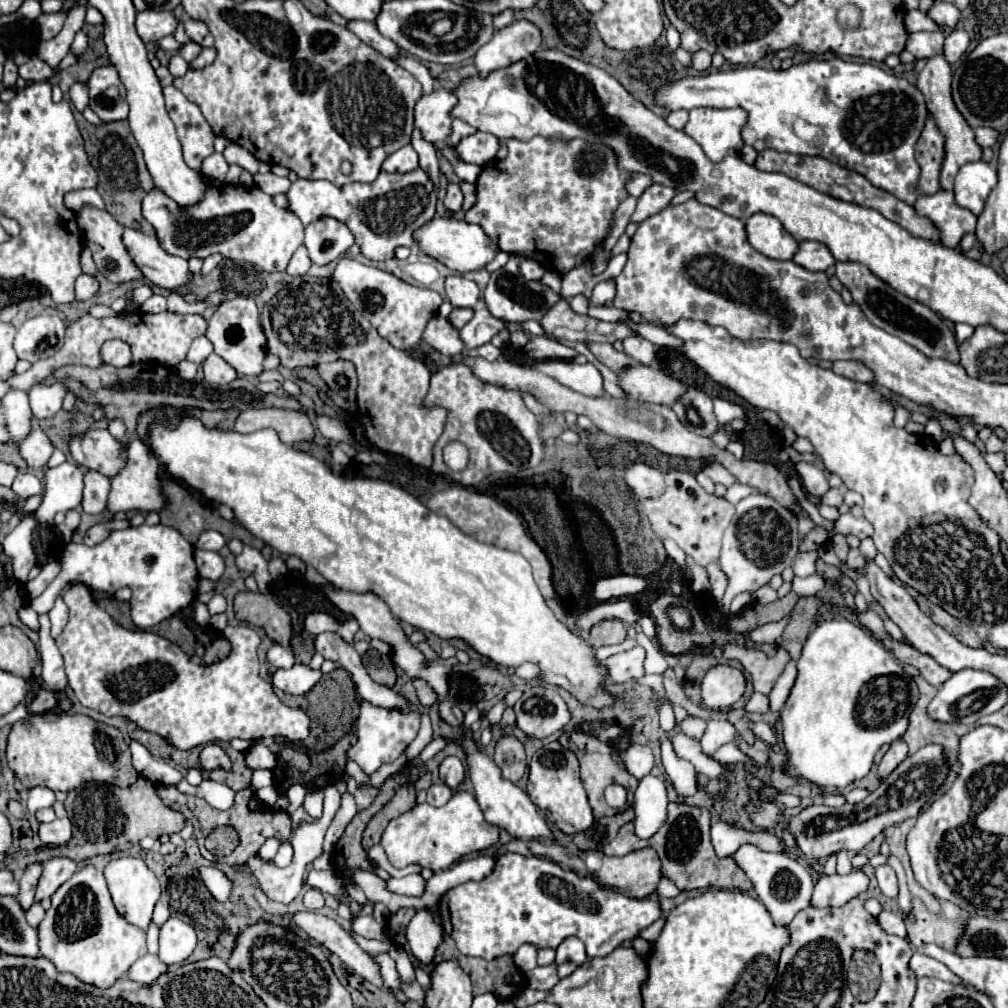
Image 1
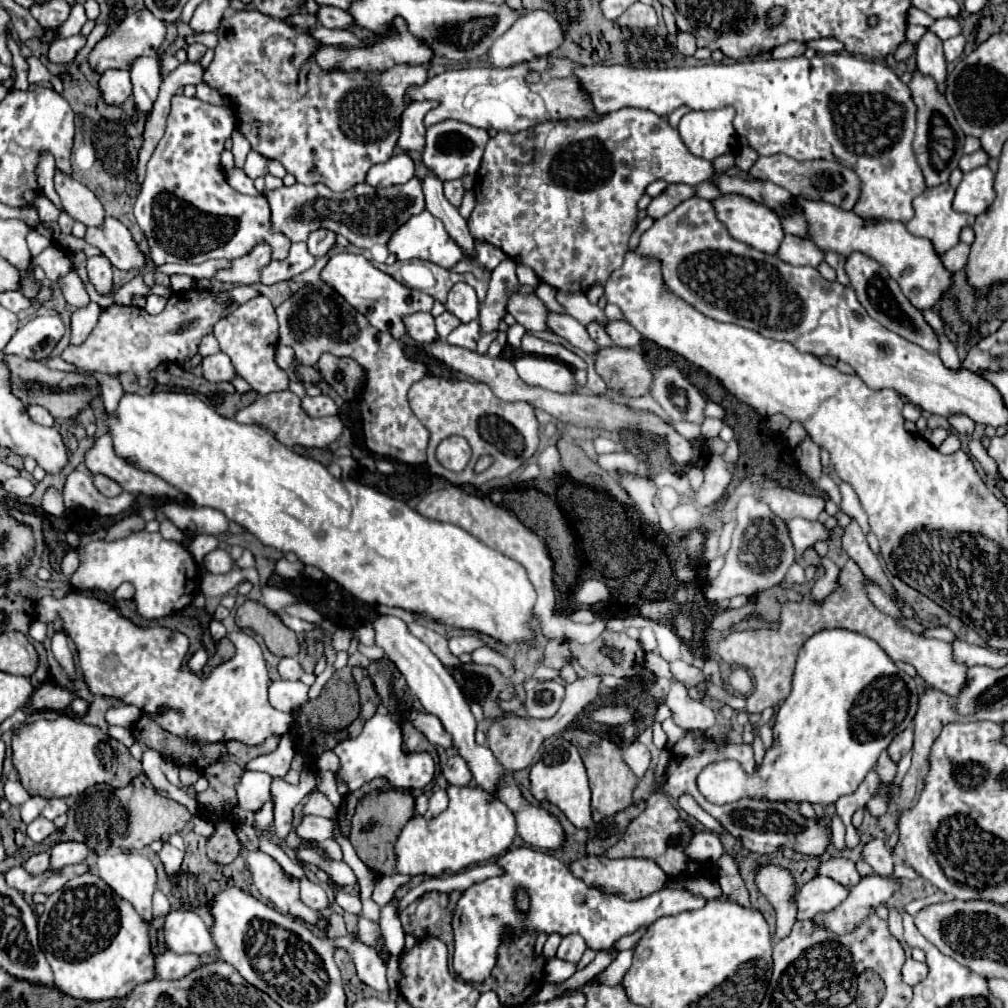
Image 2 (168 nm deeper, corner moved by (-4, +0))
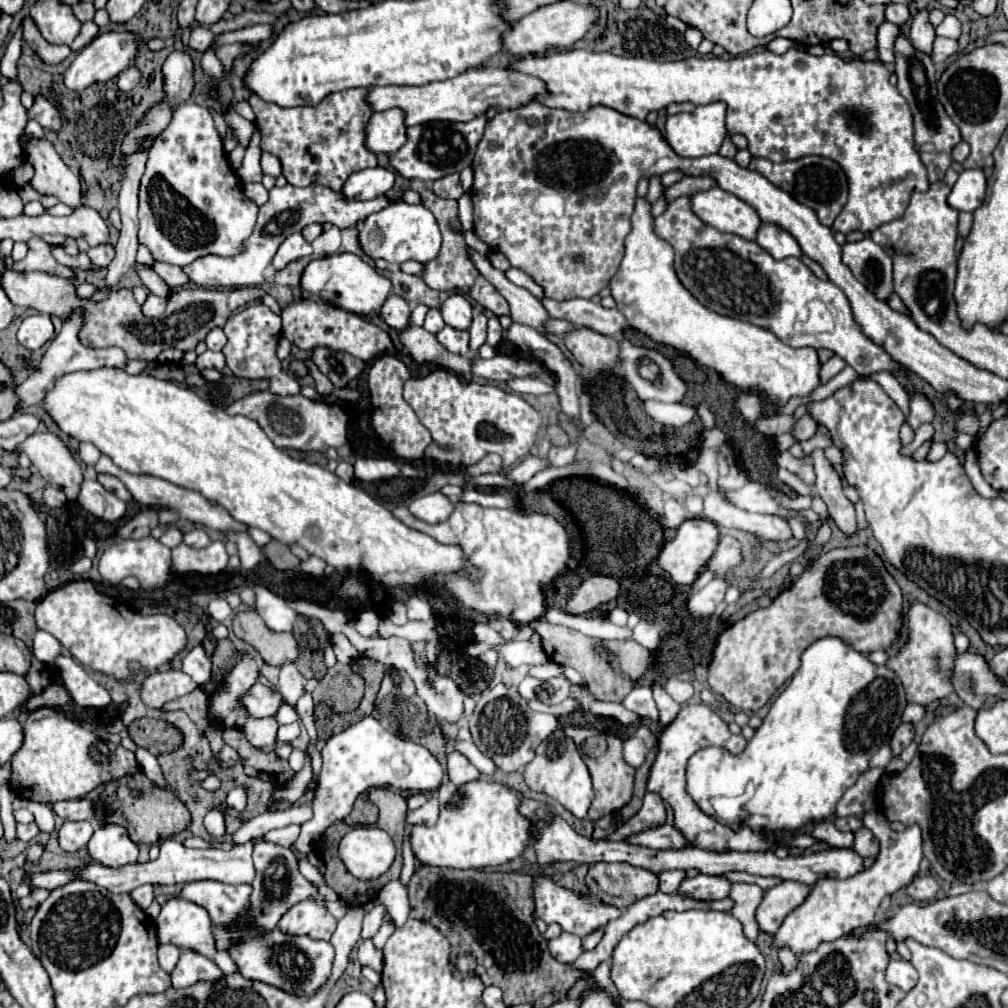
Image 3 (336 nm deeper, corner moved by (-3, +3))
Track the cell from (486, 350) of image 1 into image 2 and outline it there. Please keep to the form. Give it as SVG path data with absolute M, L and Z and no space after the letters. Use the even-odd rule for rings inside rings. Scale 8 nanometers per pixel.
M499 331L499 337L489 345L487 355L489 355L489 357L499 357L499 353L501 353L503 347L505 347L505 343L507 343L507 335L505 335L505 331Z

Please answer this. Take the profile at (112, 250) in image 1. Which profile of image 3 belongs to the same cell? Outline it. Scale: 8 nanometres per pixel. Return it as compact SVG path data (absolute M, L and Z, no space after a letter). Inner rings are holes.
M22 134L20 138L26 160L34 166L32 186L38 194L56 196L70 208L82 206L80 180L78 176L60 160L52 142L48 138L30 138Z

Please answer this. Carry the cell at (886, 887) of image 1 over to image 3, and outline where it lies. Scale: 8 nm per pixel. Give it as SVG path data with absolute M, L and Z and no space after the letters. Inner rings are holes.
M858 828L854 832L854 850L866 858L866 856L876 856L878 854L878 840L874 838L874 834L868 828Z

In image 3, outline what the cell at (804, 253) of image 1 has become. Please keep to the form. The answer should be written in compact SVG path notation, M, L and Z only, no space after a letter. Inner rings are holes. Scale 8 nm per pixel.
M770 222L760 224L754 242L758 242L758 246L762 246L774 260L782 260L788 256L796 256L796 258L802 256L802 250L794 240L794 236L790 236L786 230Z

